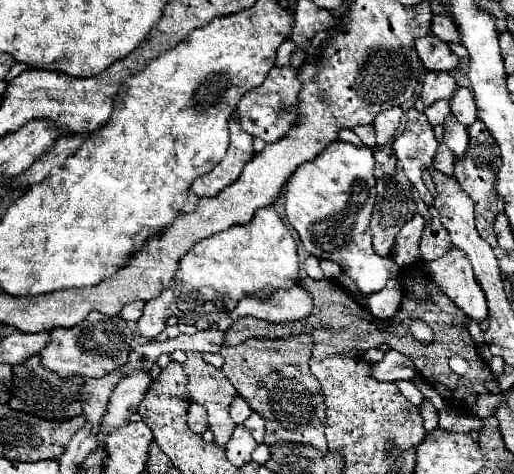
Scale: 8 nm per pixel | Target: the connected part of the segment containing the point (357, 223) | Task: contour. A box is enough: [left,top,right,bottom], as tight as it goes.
[286,141,400,301]

